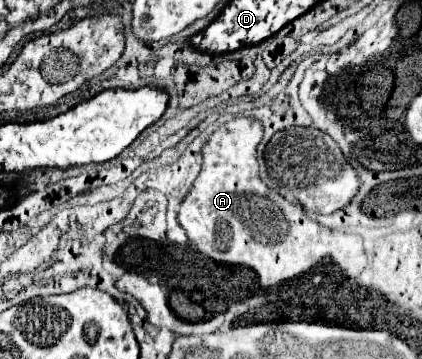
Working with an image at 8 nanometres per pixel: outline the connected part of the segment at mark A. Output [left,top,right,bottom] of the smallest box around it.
[179,118,365,286]

